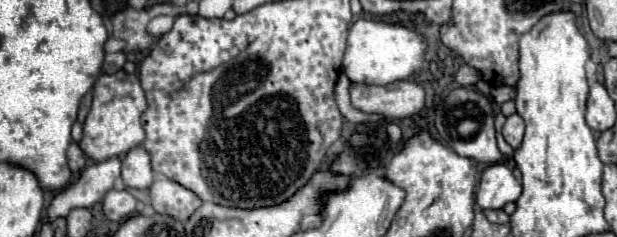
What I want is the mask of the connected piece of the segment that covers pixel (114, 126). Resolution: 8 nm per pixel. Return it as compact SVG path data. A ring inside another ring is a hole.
M118 70L112 76L100 74L92 90L92 108L84 120L84 136L80 140L80 148L94 162L102 162L112 156L124 156L128 150L144 142L144 128L140 124L144 110L146 96L136 74L126 74L124 70Z

